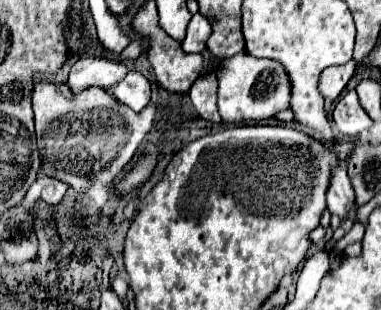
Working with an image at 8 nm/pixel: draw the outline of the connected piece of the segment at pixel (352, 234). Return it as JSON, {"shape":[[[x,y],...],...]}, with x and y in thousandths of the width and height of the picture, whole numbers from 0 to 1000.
{"shape":[[[929,716],[924,742],[877,794],[877,813],[898,813],[913,787],[924,787],[924,781],[950,781],[950,768],[955,768],[955,729],[950,729],[945,716]]]}

